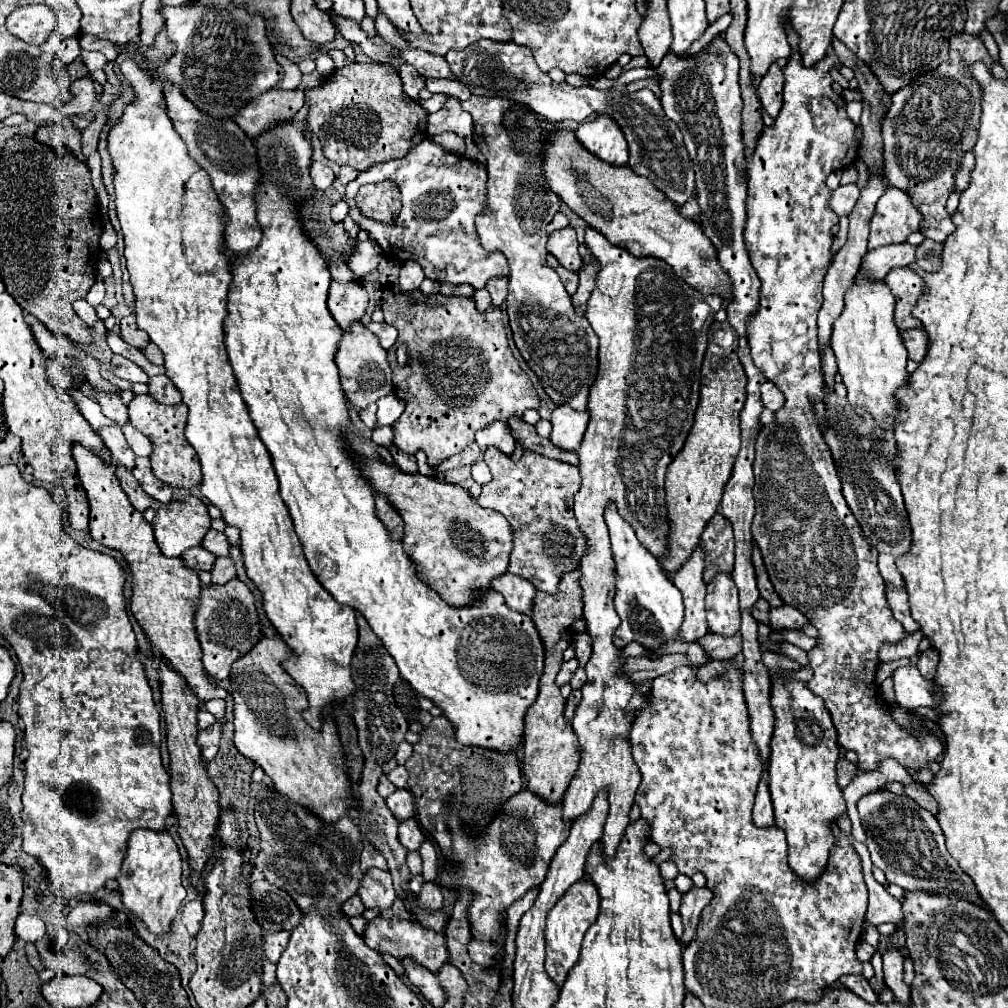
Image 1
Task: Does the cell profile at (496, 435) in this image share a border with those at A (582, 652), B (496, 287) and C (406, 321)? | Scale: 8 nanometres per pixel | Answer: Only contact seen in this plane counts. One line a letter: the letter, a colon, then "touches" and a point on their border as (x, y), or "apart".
A: apart
B: apart
C: touches (489, 425)

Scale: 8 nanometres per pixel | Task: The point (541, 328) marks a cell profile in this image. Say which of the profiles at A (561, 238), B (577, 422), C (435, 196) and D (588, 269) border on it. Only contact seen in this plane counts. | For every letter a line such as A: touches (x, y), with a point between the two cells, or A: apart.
A: touches (546, 245)
B: touches (571, 407)
C: touches (477, 230)
D: touches (574, 309)

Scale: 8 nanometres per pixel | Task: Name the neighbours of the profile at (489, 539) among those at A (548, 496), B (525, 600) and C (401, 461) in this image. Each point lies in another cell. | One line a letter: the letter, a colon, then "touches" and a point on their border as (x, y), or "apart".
A: touches (507, 523)
B: touches (496, 577)
C: touches (404, 471)

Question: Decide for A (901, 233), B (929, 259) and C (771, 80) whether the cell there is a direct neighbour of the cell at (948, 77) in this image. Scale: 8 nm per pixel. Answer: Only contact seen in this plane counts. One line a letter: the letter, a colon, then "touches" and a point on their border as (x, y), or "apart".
A: touches (912, 202)
B: touches (934, 241)
C: apart

